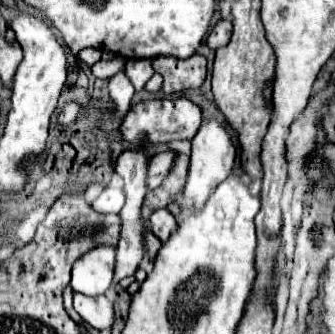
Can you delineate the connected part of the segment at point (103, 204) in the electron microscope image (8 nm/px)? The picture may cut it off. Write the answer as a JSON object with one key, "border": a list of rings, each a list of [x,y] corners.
{"border":[[[105,188],[93,202],[93,208],[101,214],[117,214],[125,204],[125,194],[121,188]]]}

